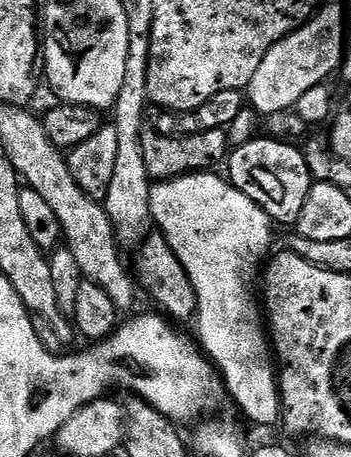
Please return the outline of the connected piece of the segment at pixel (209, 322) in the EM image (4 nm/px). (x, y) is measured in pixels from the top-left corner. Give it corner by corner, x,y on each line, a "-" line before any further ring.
203,172
201,174
186,174
183,178
172,178
169,182
159,182
151,185
150,188
150,216
153,225
159,226
161,237
166,239
166,243
170,246
175,256
180,260
180,264
186,269
186,275
190,277
190,283
194,289
195,296
198,297
196,307
196,319
198,318
198,338
201,349
207,358
216,367
217,373
220,375
225,393
242,409
242,414
250,422
255,422
258,426
270,426
273,422
279,421
282,412
282,398
280,395
280,387
278,384
278,375
276,373
276,362
272,357
272,347
268,337
267,327
264,325
264,314
260,309
259,299
256,297
256,283
260,278
260,271
263,269
264,263
271,257
272,249
270,245
274,242
275,223
265,214
260,207
252,200
248,200
248,196
244,196
244,192
240,192
235,186
230,185
225,177
217,178
217,173

